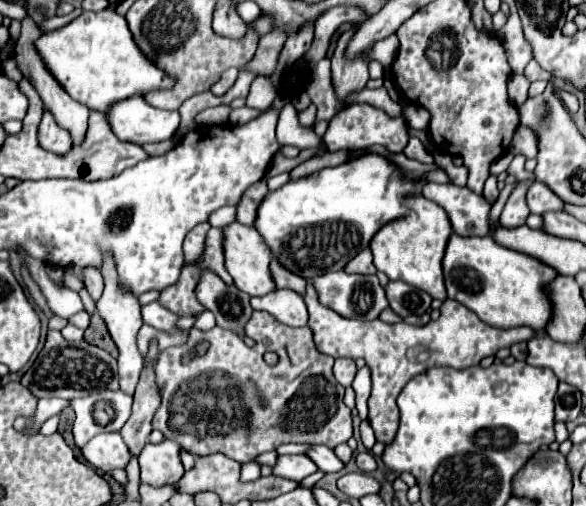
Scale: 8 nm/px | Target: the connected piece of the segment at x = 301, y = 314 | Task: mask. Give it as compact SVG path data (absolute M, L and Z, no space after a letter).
M275 289L265 297L253 297L251 307L255 311L267 311L289 327L305 327L309 319L303 297L291 289Z

